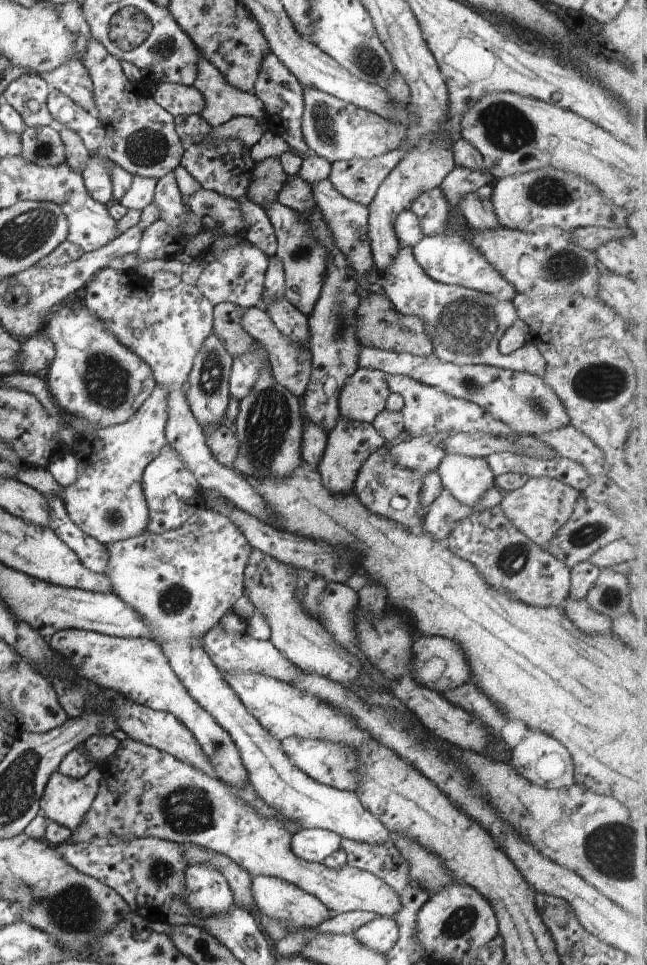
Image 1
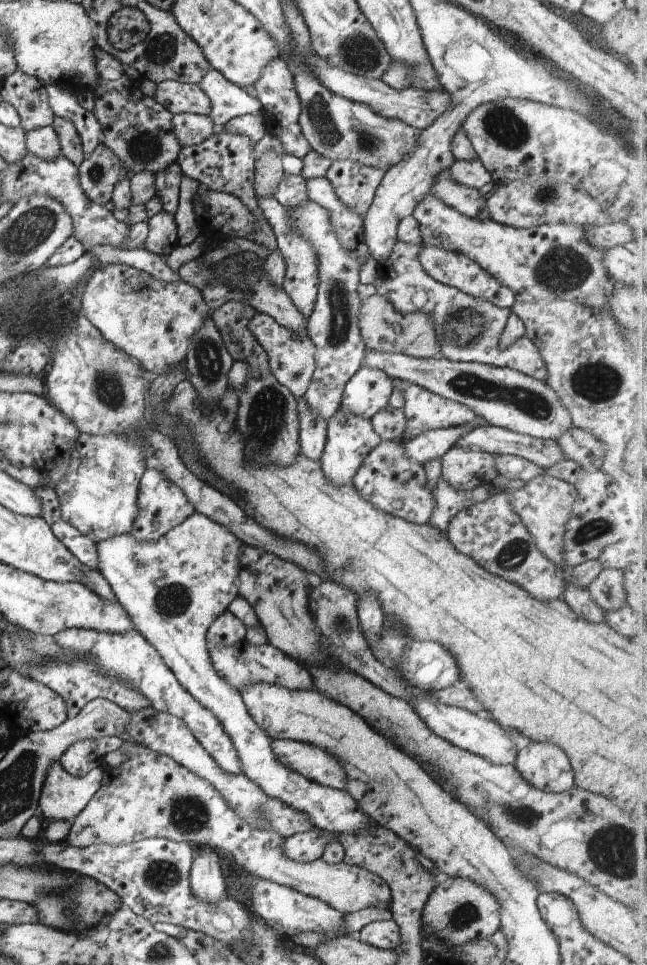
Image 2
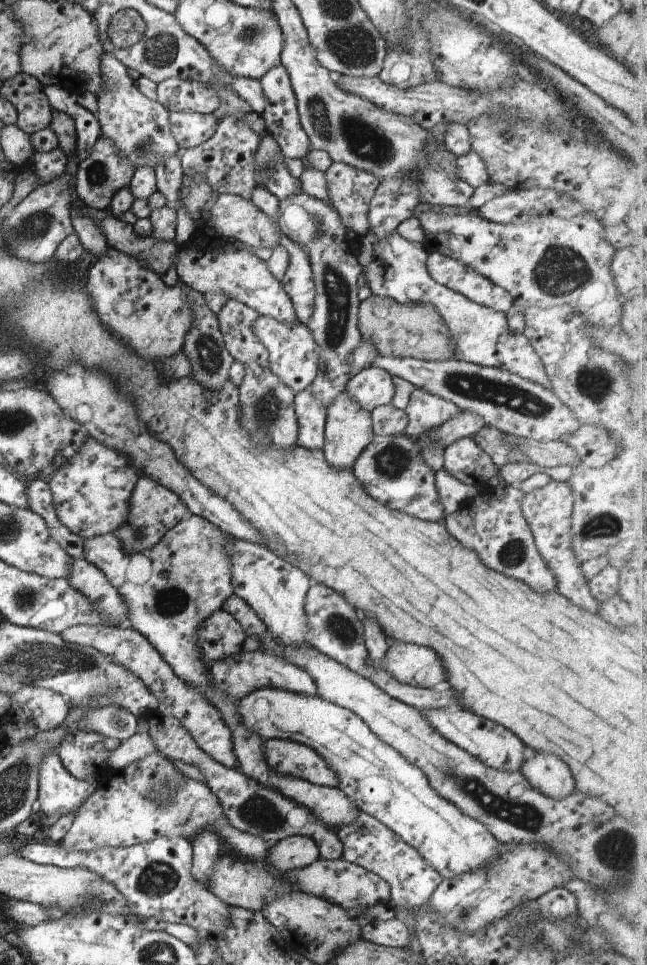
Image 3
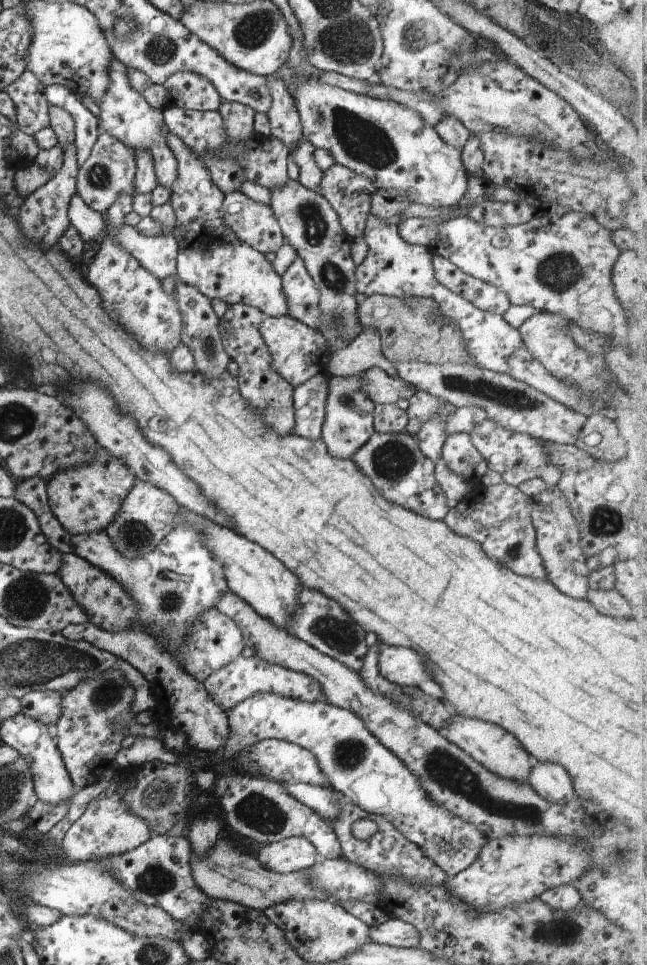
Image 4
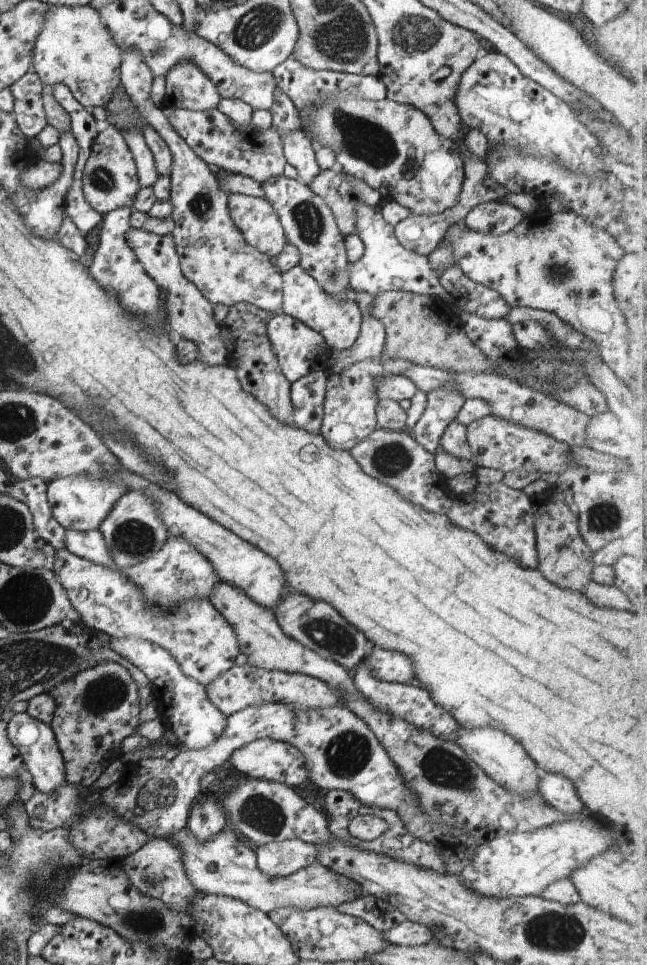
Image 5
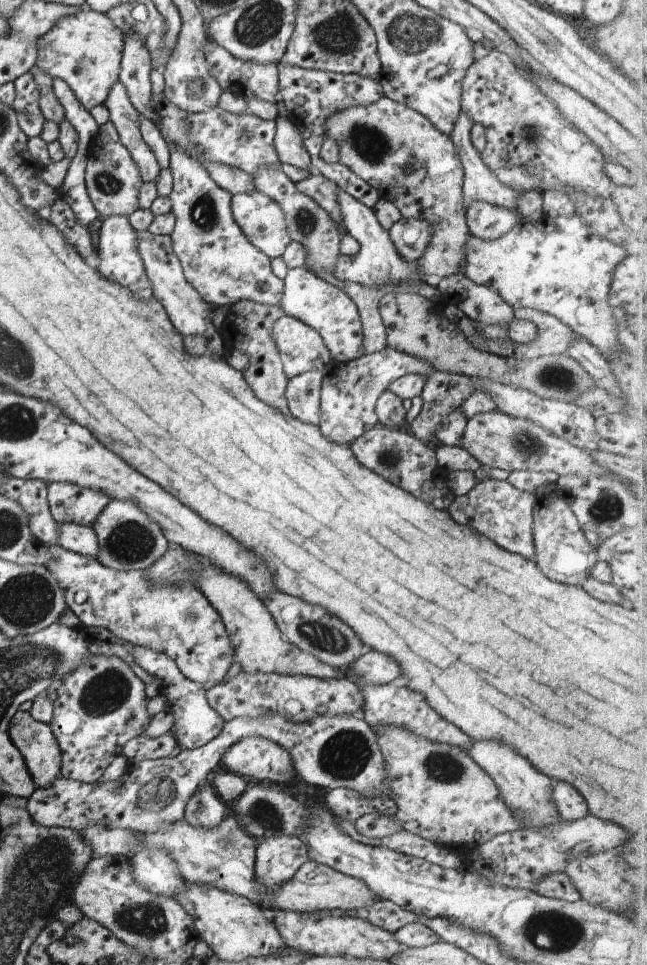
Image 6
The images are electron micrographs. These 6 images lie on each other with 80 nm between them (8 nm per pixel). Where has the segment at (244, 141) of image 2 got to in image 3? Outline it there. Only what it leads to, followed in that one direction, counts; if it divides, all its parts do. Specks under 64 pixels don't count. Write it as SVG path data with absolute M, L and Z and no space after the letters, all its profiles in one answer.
M248 113L227 114L220 119L215 133L204 144L191 149L180 148L177 155L180 157L184 174L202 175L211 189L218 194L230 193L250 199L252 189L258 185L255 154L261 138L250 128L245 116L248 116Z

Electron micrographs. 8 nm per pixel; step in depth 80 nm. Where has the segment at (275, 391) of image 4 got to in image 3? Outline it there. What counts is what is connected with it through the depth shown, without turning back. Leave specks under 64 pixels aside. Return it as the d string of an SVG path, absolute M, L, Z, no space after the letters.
M228 299L222 310L217 314L219 327L227 351L234 360L245 366L245 377L239 384L239 399L243 415L244 428L248 428L254 442L259 445L273 444L279 449L289 451L297 442L298 423L295 413L293 390L284 384L268 364L269 352L257 337L253 324L261 314L246 304Z

